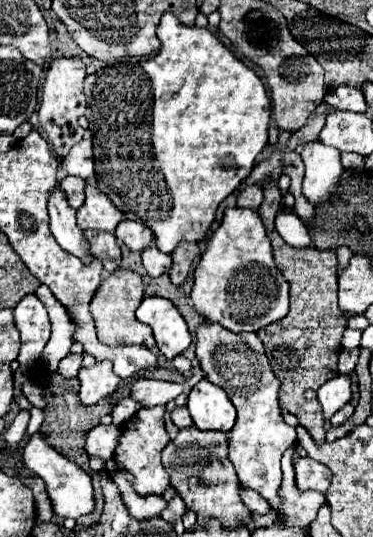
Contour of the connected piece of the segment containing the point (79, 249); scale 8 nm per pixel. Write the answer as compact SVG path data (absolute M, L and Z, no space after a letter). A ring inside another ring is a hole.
M59 181L49 191L47 209L49 209L49 215L51 215L51 233L57 239L57 243L65 251L73 253L75 257L81 257L81 261L91 261L89 245L85 245L83 231L77 227L77 219L75 219L77 211L69 207L67 197L65 197Z

